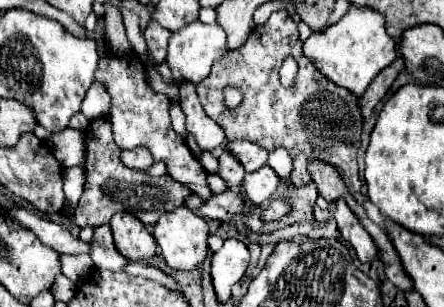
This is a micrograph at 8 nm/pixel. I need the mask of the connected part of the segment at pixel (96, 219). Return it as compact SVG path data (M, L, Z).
M94 119L90 127L86 129L86 163L84 163L84 173L86 173L86 185L84 193L80 197L80 203L76 207L76 225L78 227L96 227L110 223L112 215L118 211L126 211L140 219L146 227L154 225L160 217L162 211L182 207L184 199L190 195L184 185L176 185L170 177L150 177L144 171L128 169L120 161L120 149L112 141L112 131L108 125L108 119Z

